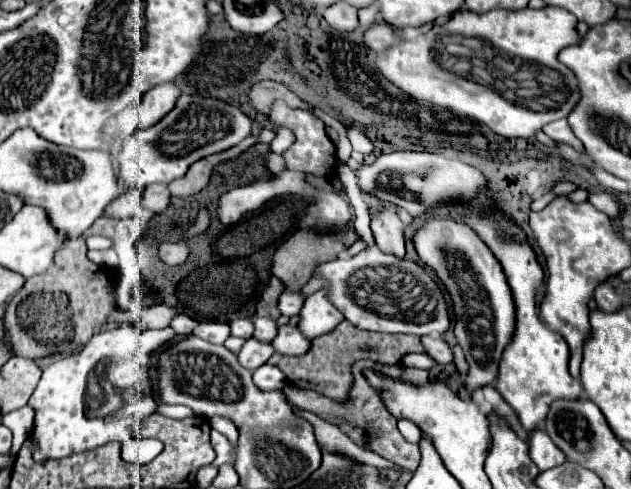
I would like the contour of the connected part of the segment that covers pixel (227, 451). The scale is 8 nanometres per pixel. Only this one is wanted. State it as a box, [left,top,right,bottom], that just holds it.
[211,429,233,467]

